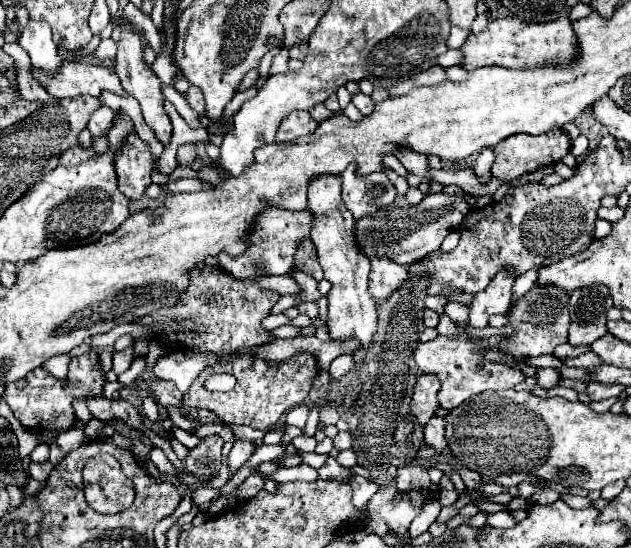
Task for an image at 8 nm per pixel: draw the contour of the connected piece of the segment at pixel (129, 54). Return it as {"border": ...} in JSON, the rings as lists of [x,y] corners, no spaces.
{"border":[[[124,19],[124,21],[126,21],[126,27],[122,27],[120,41],[118,41],[118,55],[116,55],[116,67],[118,67],[118,77],[120,77],[122,89],[140,103],[140,109],[142,109],[146,125],[154,131],[154,135],[158,137],[158,141],[164,147],[168,147],[170,145],[170,137],[172,137],[172,123],[170,123],[170,117],[164,111],[162,83],[150,71],[150,67],[142,59],[142,39],[140,39],[140,35],[136,35],[136,31],[132,29],[132,23],[128,19]]]}

